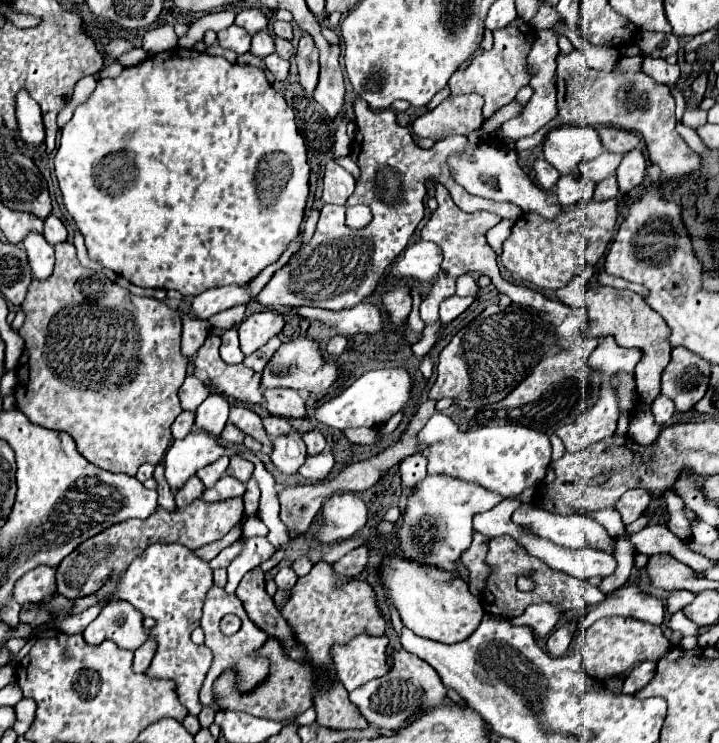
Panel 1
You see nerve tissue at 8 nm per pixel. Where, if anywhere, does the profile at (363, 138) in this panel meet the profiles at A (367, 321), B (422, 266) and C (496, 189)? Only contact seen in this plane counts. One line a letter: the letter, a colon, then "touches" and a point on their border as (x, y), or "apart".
A: touches (329, 308)
B: touches (399, 253)
C: touches (455, 153)

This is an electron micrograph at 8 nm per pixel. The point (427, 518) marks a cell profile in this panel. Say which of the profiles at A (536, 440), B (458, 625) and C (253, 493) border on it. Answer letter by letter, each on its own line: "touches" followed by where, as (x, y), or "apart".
A: touches (476, 483)
B: touches (425, 563)
C: apart

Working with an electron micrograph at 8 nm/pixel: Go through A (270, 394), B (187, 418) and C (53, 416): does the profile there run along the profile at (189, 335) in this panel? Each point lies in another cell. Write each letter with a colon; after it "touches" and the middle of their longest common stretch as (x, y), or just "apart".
A: apart
B: apart
C: touches (180, 340)

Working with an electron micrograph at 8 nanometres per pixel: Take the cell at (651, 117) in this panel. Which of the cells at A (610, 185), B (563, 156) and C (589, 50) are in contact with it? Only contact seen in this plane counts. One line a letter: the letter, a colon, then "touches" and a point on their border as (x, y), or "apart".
A: apart
B: touches (568, 125)
C: touches (593, 67)

